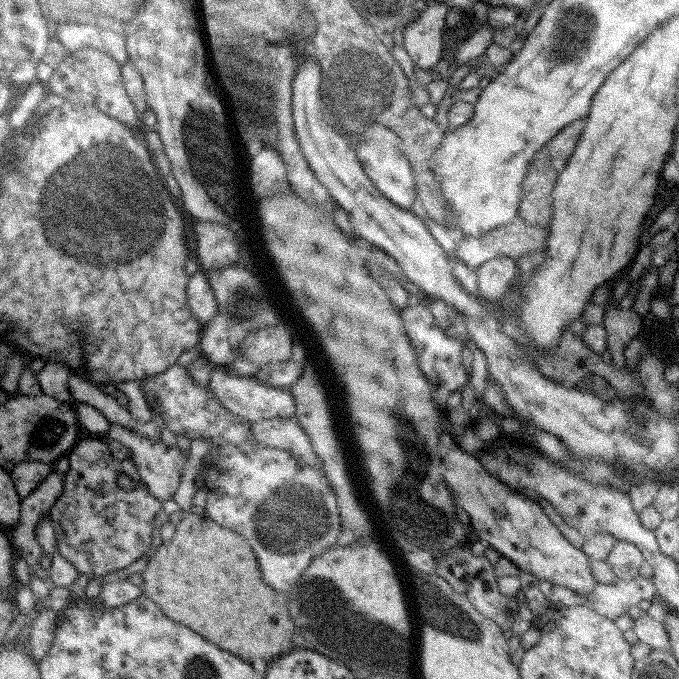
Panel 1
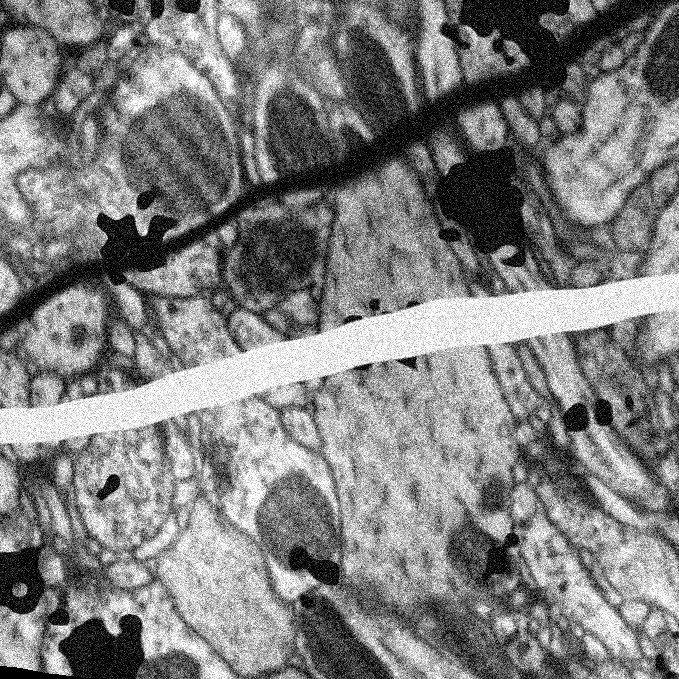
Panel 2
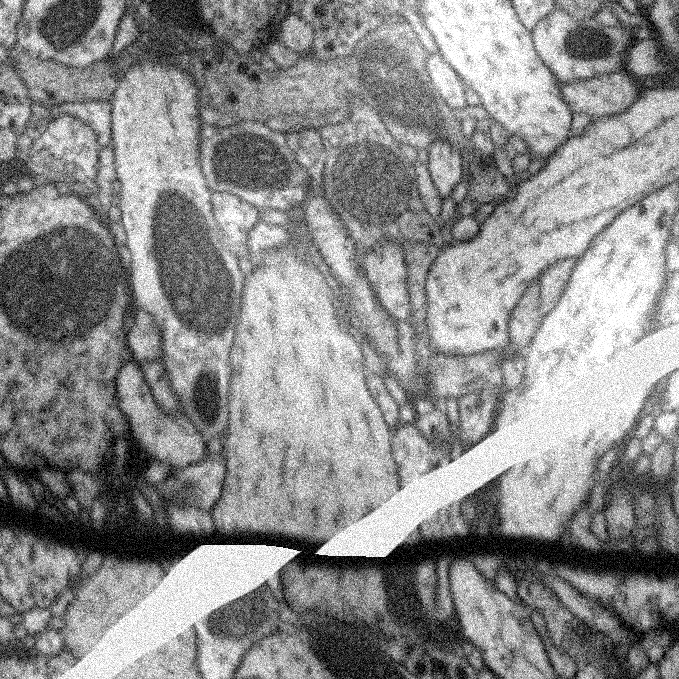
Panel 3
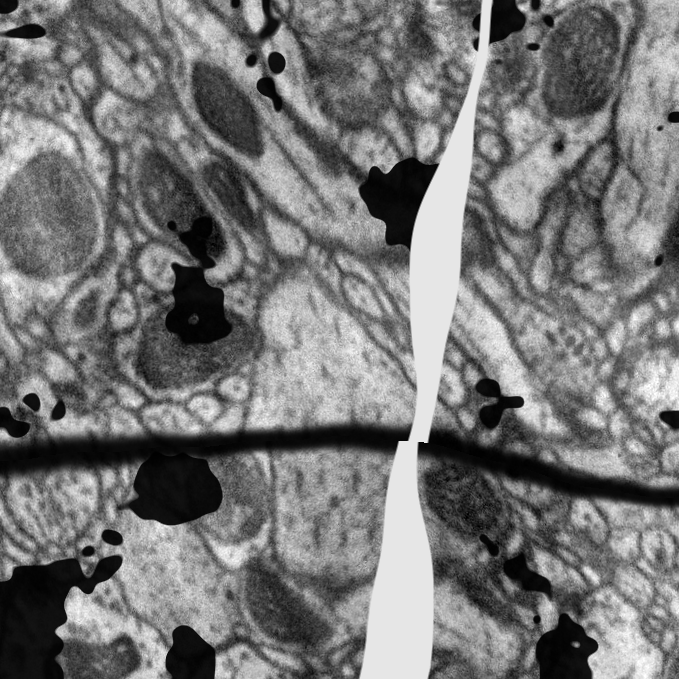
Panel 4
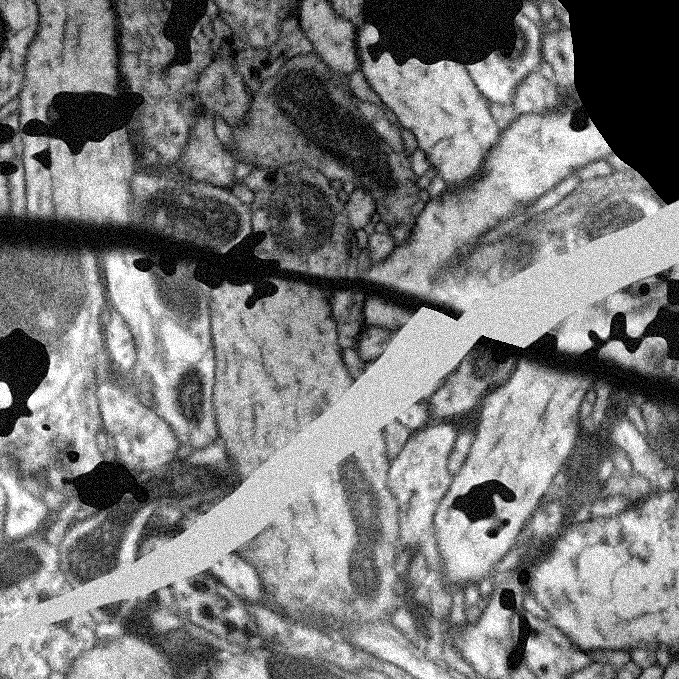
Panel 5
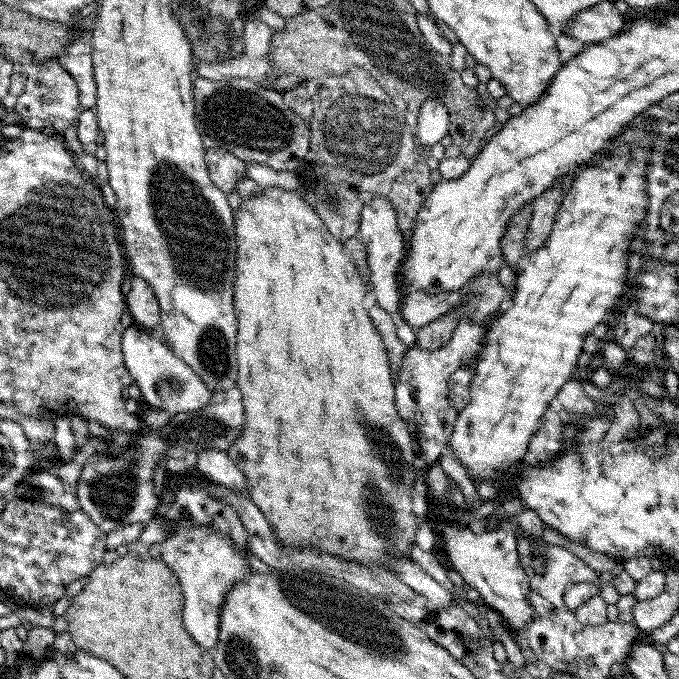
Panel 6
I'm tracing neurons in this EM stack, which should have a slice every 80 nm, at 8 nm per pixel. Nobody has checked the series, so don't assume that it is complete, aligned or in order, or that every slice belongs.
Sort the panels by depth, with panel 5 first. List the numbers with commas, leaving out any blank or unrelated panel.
5, 6, 3, 1, 2, 4

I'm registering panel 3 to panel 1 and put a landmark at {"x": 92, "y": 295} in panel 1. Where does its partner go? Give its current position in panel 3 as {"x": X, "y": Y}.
{"x": 35, "y": 368}

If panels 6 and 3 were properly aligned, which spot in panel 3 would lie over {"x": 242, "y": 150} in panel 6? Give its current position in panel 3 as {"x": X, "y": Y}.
{"x": 250, "y": 191}

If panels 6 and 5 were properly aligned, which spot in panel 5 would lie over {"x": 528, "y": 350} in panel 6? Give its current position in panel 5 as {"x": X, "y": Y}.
{"x": 530, "y": 420}

